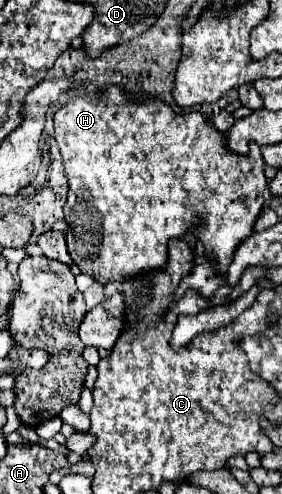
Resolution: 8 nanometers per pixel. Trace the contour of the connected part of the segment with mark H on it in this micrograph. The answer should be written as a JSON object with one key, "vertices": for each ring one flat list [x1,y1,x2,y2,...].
{"vertices":[[106,86,100,90,98,98,88,98,88,96,72,96,68,100,66,106,62,106,56,114,54,114,54,128,56,128,56,142,60,146,62,158,64,158,64,170,68,176,68,184,70,184,70,192,68,192,68,200,64,204,64,220,68,224,68,234,66,234,66,244,68,244,68,252,72,256,72,260,80,266,82,272,94,276,98,282,108,282,108,280,124,280,132,274,142,274,146,270,154,270,154,268,162,268,166,262,166,254,168,254,168,240,176,238,176,234,186,234,190,220,194,214,204,216,202,224,206,232,196,234,198,240,204,244,204,252,210,258,216,258,218,262,218,270,224,274,232,262,232,254,236,250,236,246,248,238,252,234,252,224,256,220,256,216,262,210,264,204,264,188,266,188,266,176,264,176,264,158,260,156,260,147,255,142,249,144,248,156,240,156,234,154,232,150,228,150,226,144,226,134,216,130,214,124,210,124,208,116,204,116,202,112,190,112,190,114,176,114,166,102,162,102,160,98,148,94,144,98,134,98,134,94,126,92,120,86]]}

